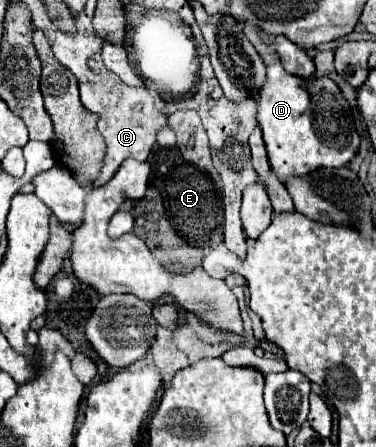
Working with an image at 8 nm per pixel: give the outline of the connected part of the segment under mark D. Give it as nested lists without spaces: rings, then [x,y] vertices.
[[[276,60],[268,66],[266,84],[258,98],[258,124],[264,132],[268,162],[280,184],[318,168],[344,168],[360,148],[352,110],[330,78],[296,78]]]

